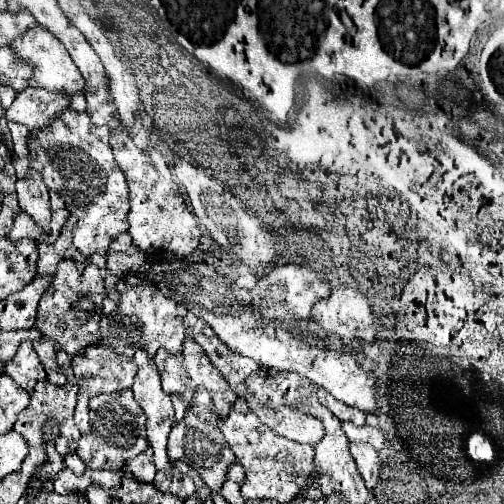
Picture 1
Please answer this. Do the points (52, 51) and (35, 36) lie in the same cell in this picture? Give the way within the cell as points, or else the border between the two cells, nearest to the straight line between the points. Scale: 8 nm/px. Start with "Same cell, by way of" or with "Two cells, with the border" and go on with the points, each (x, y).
Same cell, by way of (46, 42)

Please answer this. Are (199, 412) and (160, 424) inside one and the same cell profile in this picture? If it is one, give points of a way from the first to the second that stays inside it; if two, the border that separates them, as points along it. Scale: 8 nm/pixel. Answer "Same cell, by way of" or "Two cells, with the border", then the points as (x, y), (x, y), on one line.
Two cells, with the border (172, 461), (170, 461), (166, 449), (168, 444), (168, 437), (171, 433), (171, 428), (175, 425), (176, 422)

